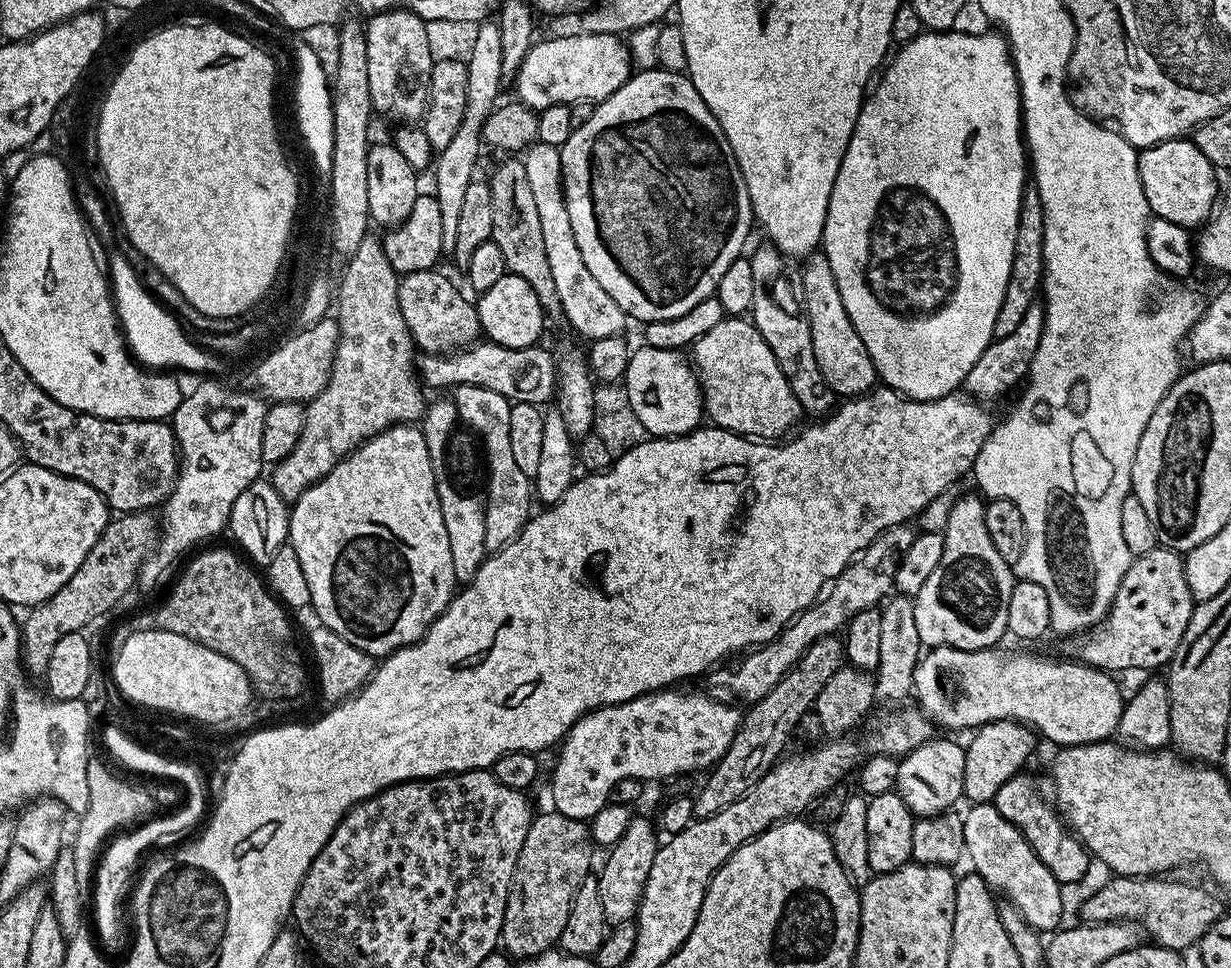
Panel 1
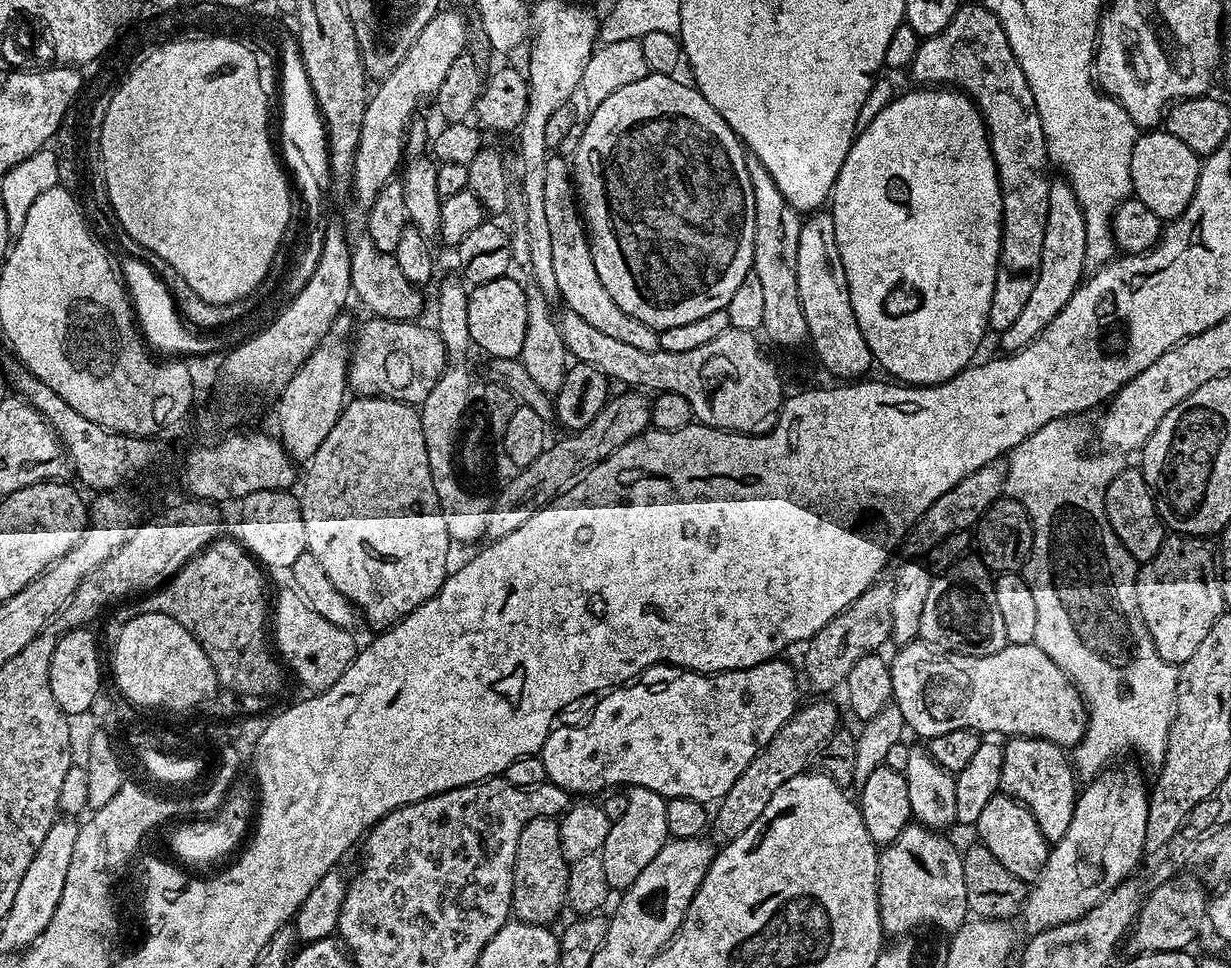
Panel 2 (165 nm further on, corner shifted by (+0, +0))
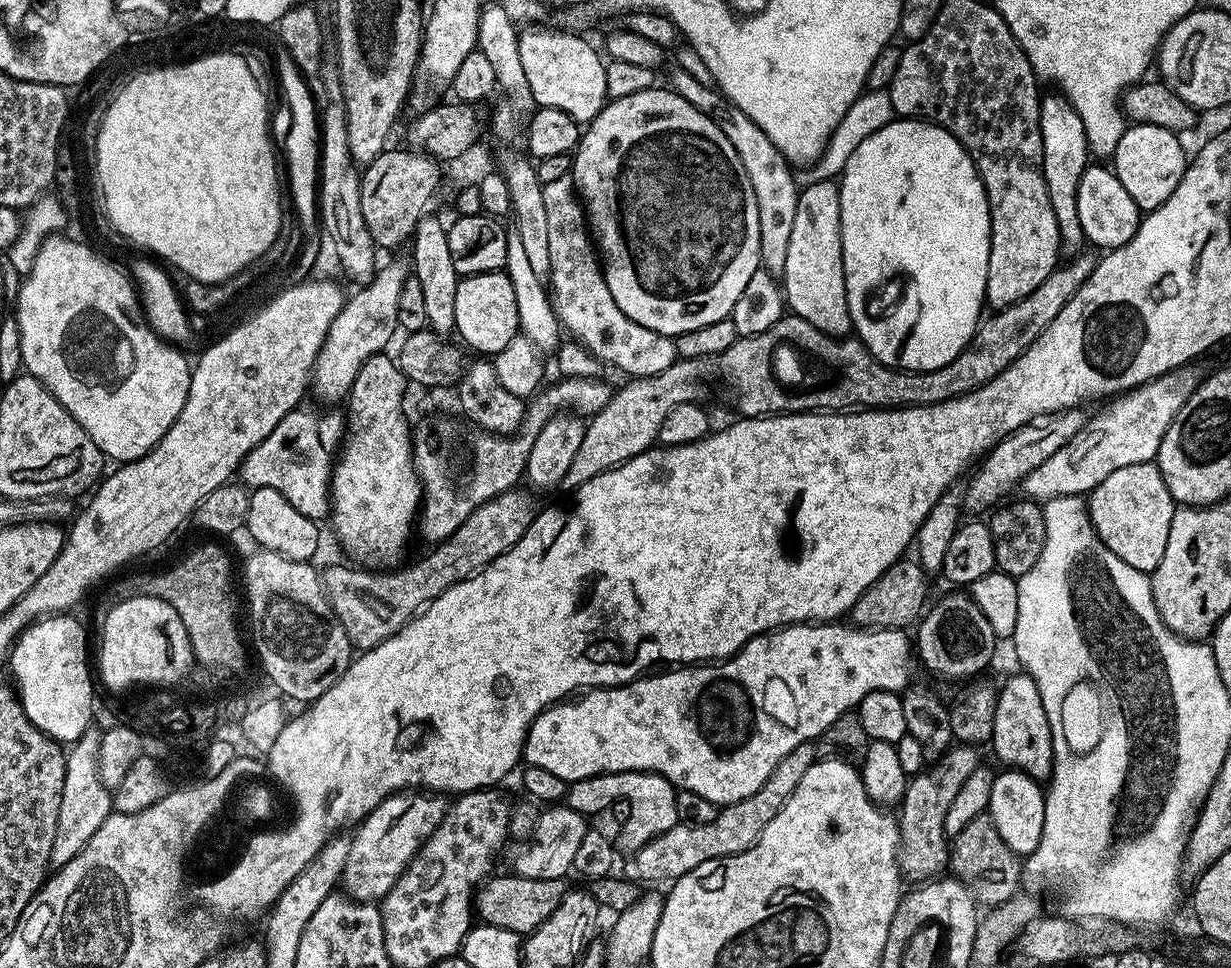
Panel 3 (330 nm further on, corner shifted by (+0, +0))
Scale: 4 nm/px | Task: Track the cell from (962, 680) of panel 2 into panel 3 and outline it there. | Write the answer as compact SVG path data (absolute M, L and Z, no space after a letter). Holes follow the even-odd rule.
M809 622L806 624L789 624L787 628L778 628L775 632L763 632L753 640L748 640L733 656L719 662L700 662L695 666L676 666L672 672L660 672L657 676L644 674L626 684L610 688L598 688L583 693L581 700L569 699L567 702L557 702L550 708L537 714L534 722L528 728L528 736L524 740L523 759L528 764L542 766L542 770L550 770L550 774L558 774L558 778L566 781L590 778L592 775L607 772L653 772L666 778L678 790L690 790L702 798L710 798L718 806L733 804L742 798L750 798L774 774L774 766L790 754L798 746L816 742L824 731L840 715L859 709L862 698L866 694L874 694L874 690L890 690L903 693L913 683L912 660L914 664L914 644L907 631L899 628L861 628L849 626L844 622Z

